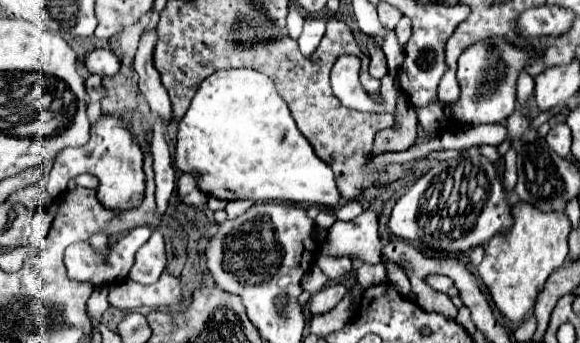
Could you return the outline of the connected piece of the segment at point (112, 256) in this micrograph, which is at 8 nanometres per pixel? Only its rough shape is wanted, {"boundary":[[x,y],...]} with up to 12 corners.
{"boundary":[[136,227],[108,247],[74,243],[64,253],[68,277],[92,287],[126,281],[152,227]]}

